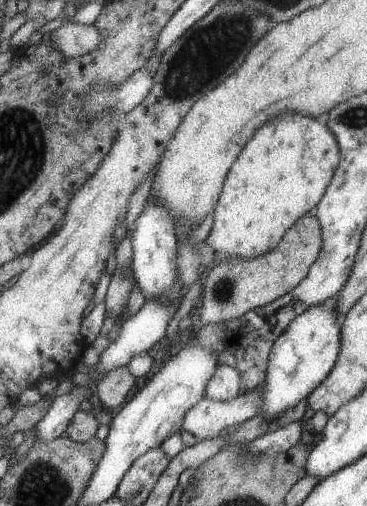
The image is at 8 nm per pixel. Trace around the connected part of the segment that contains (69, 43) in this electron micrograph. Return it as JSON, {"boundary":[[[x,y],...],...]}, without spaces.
{"boundary":[[[71,20],[51,34],[51,39],[58,46],[58,52],[66,57],[88,55],[102,45],[102,35],[96,27],[77,24]]]}

